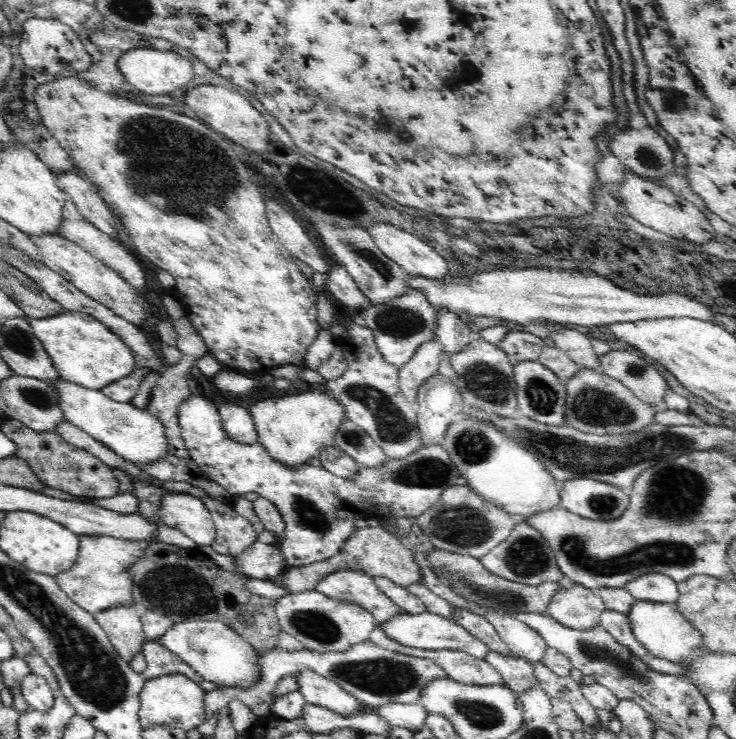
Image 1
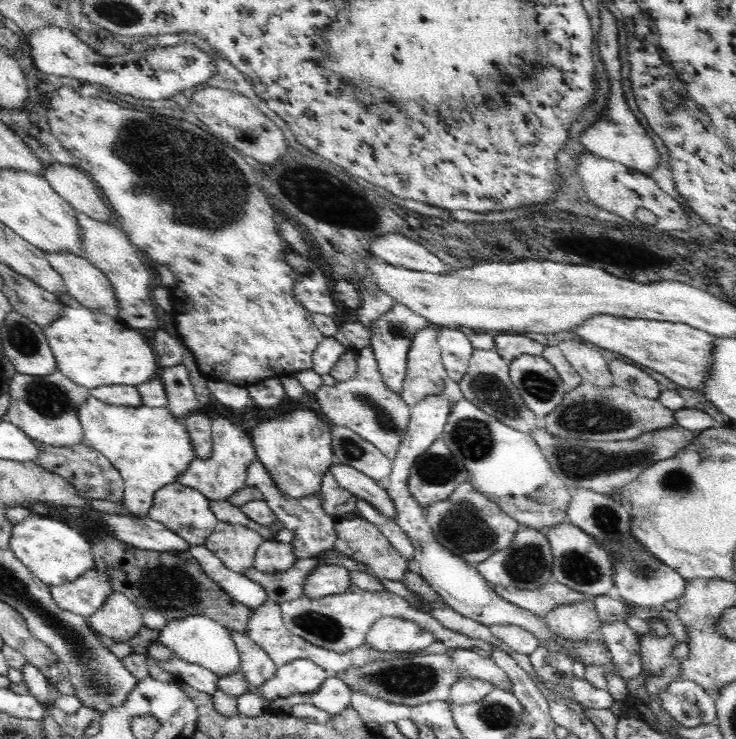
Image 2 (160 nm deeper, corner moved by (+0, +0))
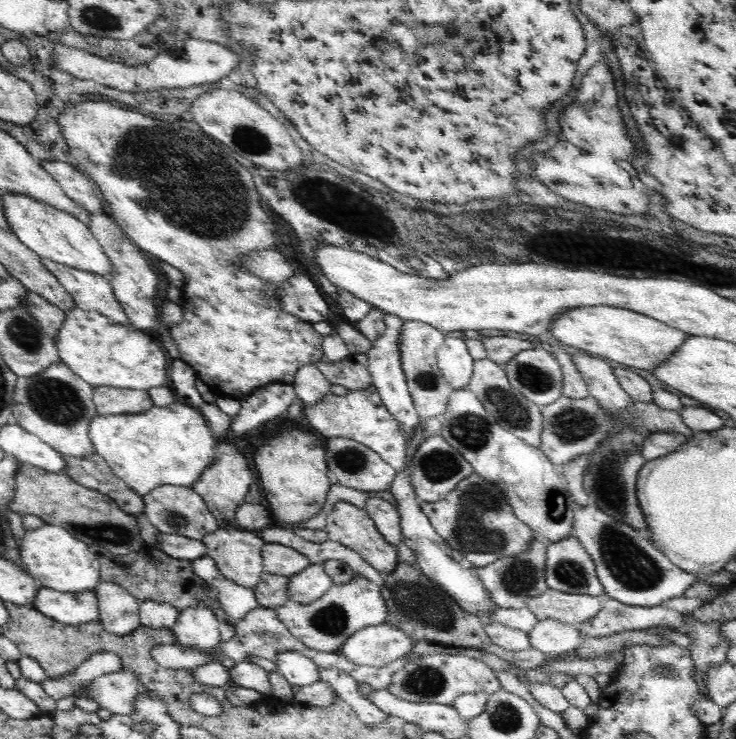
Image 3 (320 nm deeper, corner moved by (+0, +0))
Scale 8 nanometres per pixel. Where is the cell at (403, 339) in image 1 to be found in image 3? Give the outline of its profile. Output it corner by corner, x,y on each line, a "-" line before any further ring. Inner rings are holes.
386,313
386,331
378,340
372,341
370,350
367,352
367,359
369,360
369,371
371,372
373,383
378,387
382,401
384,401
384,404
390,409
396,419
402,421
402,424
408,428
412,428
420,420
420,417
406,382
404,367
402,367
400,342
406,322
407,320
401,316

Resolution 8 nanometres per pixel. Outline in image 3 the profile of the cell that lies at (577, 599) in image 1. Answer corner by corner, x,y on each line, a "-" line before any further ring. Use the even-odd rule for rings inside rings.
556,618
539,620
529,632
530,646
544,653
573,651
581,644
582,631
578,626

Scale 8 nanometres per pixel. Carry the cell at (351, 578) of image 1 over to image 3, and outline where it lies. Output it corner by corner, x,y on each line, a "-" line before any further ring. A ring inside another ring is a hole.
310,563
302,572
290,577
288,595
293,602
308,604
324,596
333,584
323,564

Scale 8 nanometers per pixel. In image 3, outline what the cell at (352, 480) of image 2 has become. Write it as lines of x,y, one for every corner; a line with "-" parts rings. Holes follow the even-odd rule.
370,496
366,500
367,513
374,519
378,531
382,533
394,546
403,540
400,517
396,506
384,498

